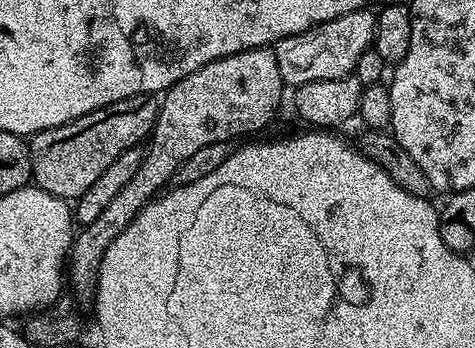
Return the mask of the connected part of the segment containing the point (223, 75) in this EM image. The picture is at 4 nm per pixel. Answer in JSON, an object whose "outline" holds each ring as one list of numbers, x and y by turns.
{"outline":[[268,47,244,49,229,57,219,57,171,85,160,101,160,110,144,149,142,163,138,171,134,171,134,179,130,179,130,183,118,191,117,197,100,212,94,223,83,226,73,236,66,265,68,285,71,285,75,297,88,302,93,300,106,247,110,247,110,243,114,243,114,239,118,239,118,235,130,227,141,209,145,209,149,201,169,184,174,171,190,155,210,143,232,143,236,141,235,137,243,133,256,133,266,128,275,119,284,92,286,86,278,71,278,59]]}

